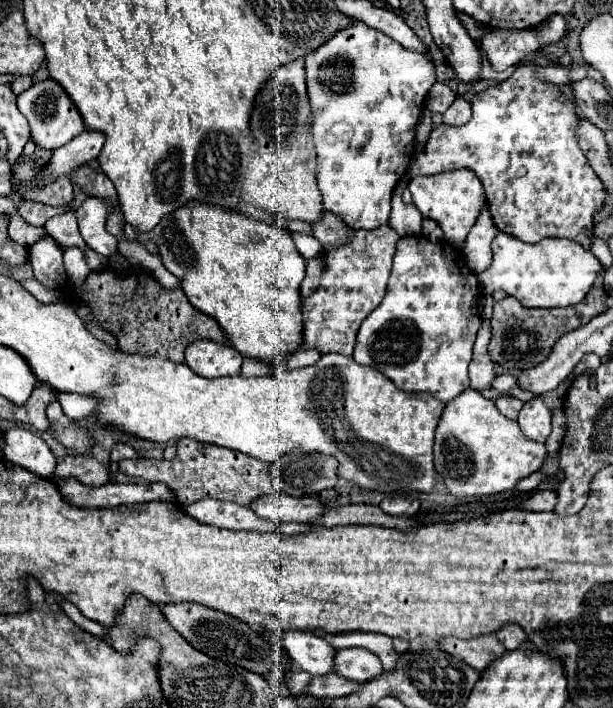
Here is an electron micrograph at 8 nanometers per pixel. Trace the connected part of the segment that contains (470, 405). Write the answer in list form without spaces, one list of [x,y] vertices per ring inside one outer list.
[[[467,389],[447,403],[435,431],[435,469],[455,497],[481,497],[515,489],[515,485],[539,471],[547,445],[523,435],[517,421],[503,417],[495,403]]]

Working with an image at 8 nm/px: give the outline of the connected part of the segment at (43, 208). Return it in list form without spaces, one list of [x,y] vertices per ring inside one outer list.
[[[23,201],[19,209],[19,215],[31,225],[45,225],[47,219],[61,215],[61,213],[65,213],[65,207],[49,207],[49,205],[33,203],[33,201]]]

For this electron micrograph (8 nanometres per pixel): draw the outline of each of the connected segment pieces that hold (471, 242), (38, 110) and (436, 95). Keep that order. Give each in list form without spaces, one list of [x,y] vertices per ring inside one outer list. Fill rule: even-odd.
[[[483,209],[481,217],[477,219],[477,225],[473,225],[473,229],[469,231],[467,239],[465,239],[465,261],[467,267],[474,273],[481,273],[489,267],[491,261],[491,241],[497,233],[497,227],[493,225],[489,211]]]
[[[45,79],[41,83],[35,83],[27,91],[23,91],[17,97],[17,107],[27,117],[29,125],[31,125],[33,143],[41,149],[53,151],[53,149],[69,143],[73,137],[77,137],[79,133],[85,131],[85,125],[81,121],[81,115],[75,109],[75,105],[67,97],[67,93],[59,87],[59,83],[55,83],[53,79]]]
[[[435,83],[433,89],[429,89],[425,107],[427,107],[431,113],[445,113],[445,111],[451,107],[451,103],[455,101],[455,97],[457,97],[457,95],[455,95],[447,85]]]

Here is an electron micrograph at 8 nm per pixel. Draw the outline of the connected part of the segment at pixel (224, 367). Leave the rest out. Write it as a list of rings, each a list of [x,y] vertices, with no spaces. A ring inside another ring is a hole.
[[[201,339],[185,349],[185,363],[201,377],[233,377],[239,373],[243,357],[229,345]]]

